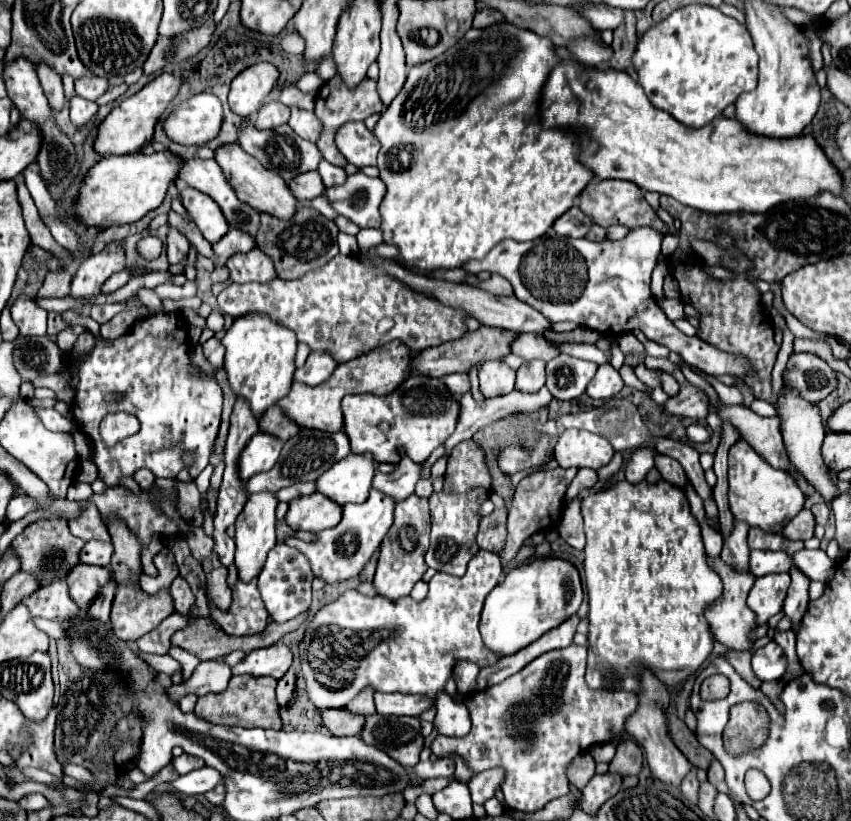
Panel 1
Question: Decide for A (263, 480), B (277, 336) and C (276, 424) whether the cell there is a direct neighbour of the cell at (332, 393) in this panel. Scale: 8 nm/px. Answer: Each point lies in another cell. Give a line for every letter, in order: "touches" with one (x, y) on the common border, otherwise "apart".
A: touches (322, 430)
B: touches (286, 394)
C: touches (288, 416)

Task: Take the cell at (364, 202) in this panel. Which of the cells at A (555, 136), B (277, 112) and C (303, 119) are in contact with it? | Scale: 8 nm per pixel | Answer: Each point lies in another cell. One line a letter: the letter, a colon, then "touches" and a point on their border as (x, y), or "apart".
A: touches (381, 199)
B: apart
C: apart

